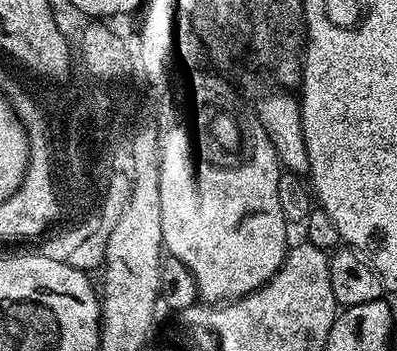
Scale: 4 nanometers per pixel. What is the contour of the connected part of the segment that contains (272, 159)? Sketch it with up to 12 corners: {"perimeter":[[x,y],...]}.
{"perimeter":[[160,131],[163,249],[201,299],[252,294],[290,251],[282,164],[192,170]]}

